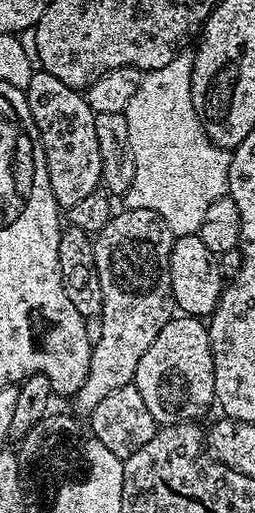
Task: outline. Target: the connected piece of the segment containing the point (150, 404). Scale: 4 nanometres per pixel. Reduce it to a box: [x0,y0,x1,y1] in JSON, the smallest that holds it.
[134,316,216,427]

